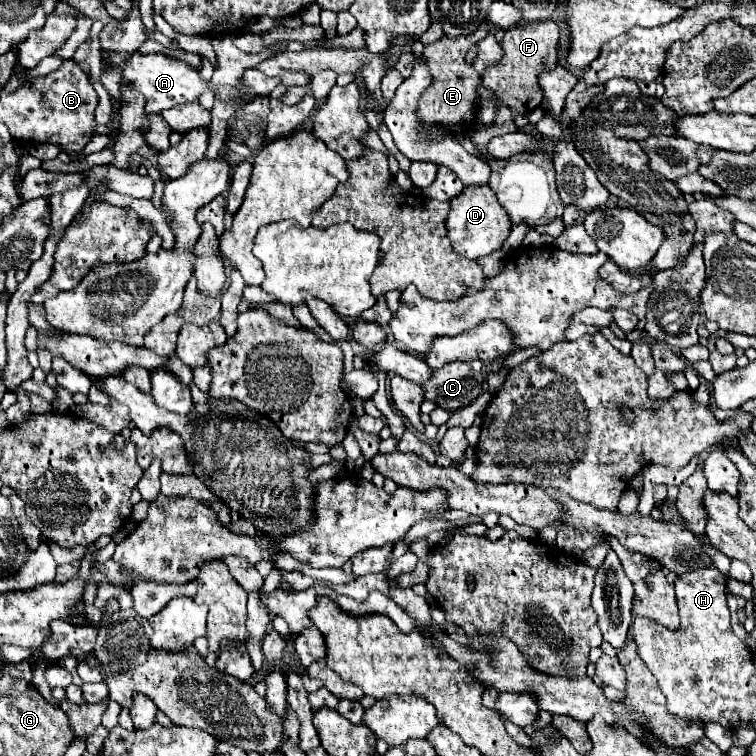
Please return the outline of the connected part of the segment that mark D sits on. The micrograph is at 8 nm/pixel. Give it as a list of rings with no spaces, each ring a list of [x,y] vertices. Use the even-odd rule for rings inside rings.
[[[488,184],[486,186],[464,186],[464,192],[460,192],[458,196],[450,200],[450,212],[446,218],[448,238],[454,250],[470,260],[498,250],[502,242],[506,240],[506,236],[510,234],[510,228],[512,228],[510,218],[508,214],[504,214],[496,194],[492,192]]]

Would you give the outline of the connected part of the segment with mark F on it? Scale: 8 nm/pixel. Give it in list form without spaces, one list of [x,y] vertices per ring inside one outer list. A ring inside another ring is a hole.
[[[532,22],[532,24],[518,24],[504,34],[504,58],[498,66],[492,66],[484,72],[482,84],[492,90],[504,106],[510,108],[512,116],[528,114],[530,110],[536,110],[542,102],[542,90],[538,84],[538,78],[544,70],[556,68],[556,46],[560,28],[554,22],[554,34],[552,34],[552,22]]]

